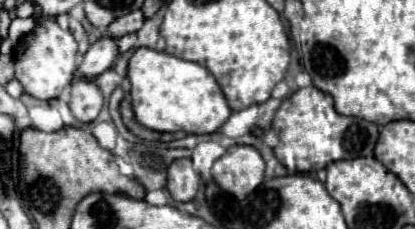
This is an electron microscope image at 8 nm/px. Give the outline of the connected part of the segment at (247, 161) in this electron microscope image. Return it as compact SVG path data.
M231 146L211 168L213 180L221 190L229 192L237 200L249 196L265 174L265 162L253 146Z

